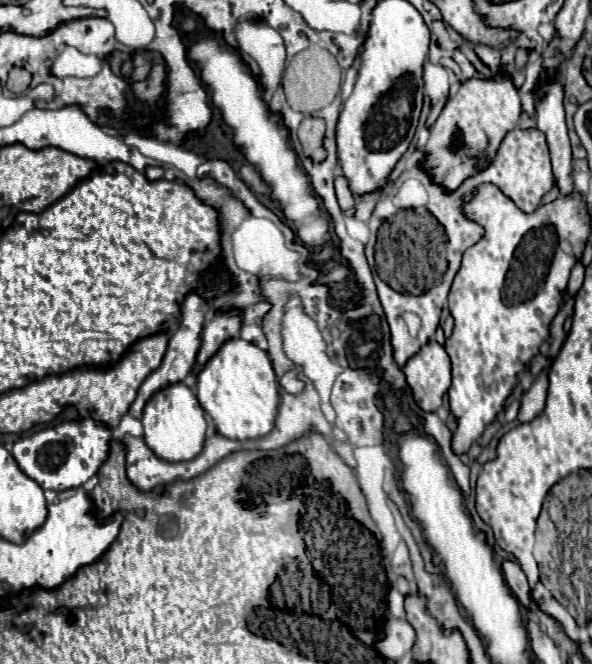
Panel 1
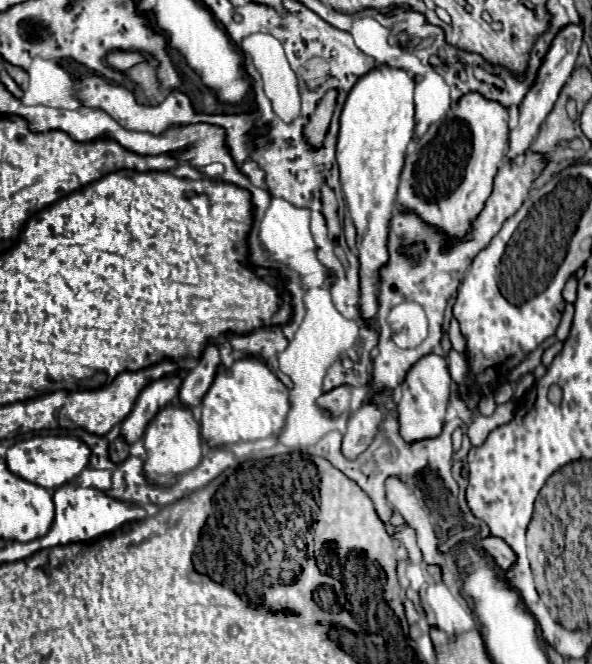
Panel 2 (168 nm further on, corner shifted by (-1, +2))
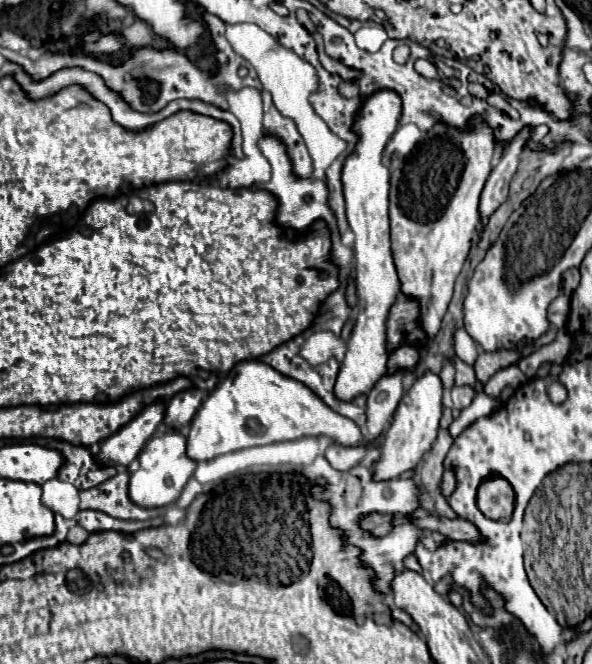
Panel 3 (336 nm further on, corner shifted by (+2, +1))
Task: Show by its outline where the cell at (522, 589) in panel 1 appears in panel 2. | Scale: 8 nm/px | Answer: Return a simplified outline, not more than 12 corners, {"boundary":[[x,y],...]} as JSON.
{"boundary":[[486,537],[482,547],[496,565],[508,571],[516,553],[498,537]]}

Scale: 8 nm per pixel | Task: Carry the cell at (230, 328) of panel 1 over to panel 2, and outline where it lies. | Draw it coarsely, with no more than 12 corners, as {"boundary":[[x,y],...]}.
{"boundary":[[208,343],[182,381],[186,407],[200,405],[212,383],[220,351]]}

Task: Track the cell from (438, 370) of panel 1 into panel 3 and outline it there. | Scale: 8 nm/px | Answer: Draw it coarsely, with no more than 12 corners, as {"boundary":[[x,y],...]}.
{"boundary":[[439,376],[401,398],[373,480],[415,470],[437,438]]}

